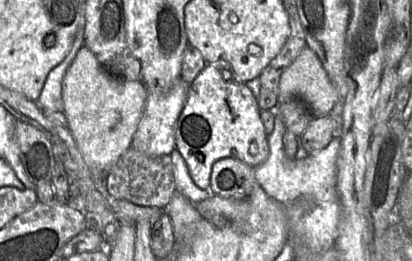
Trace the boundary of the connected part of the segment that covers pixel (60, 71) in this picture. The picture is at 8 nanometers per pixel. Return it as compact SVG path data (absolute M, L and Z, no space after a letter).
M84 29L77 32L73 45L63 61L49 72L42 92L36 101L45 113L63 113L62 81L83 44Z

